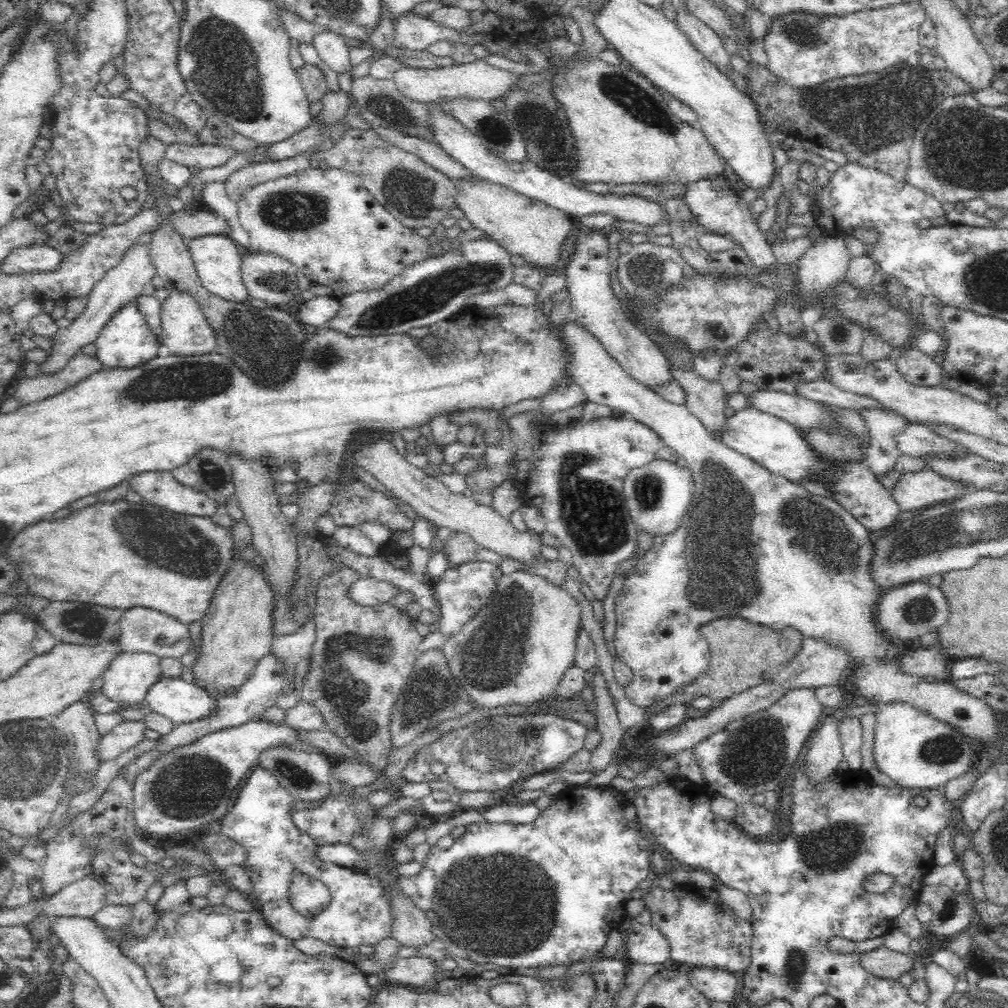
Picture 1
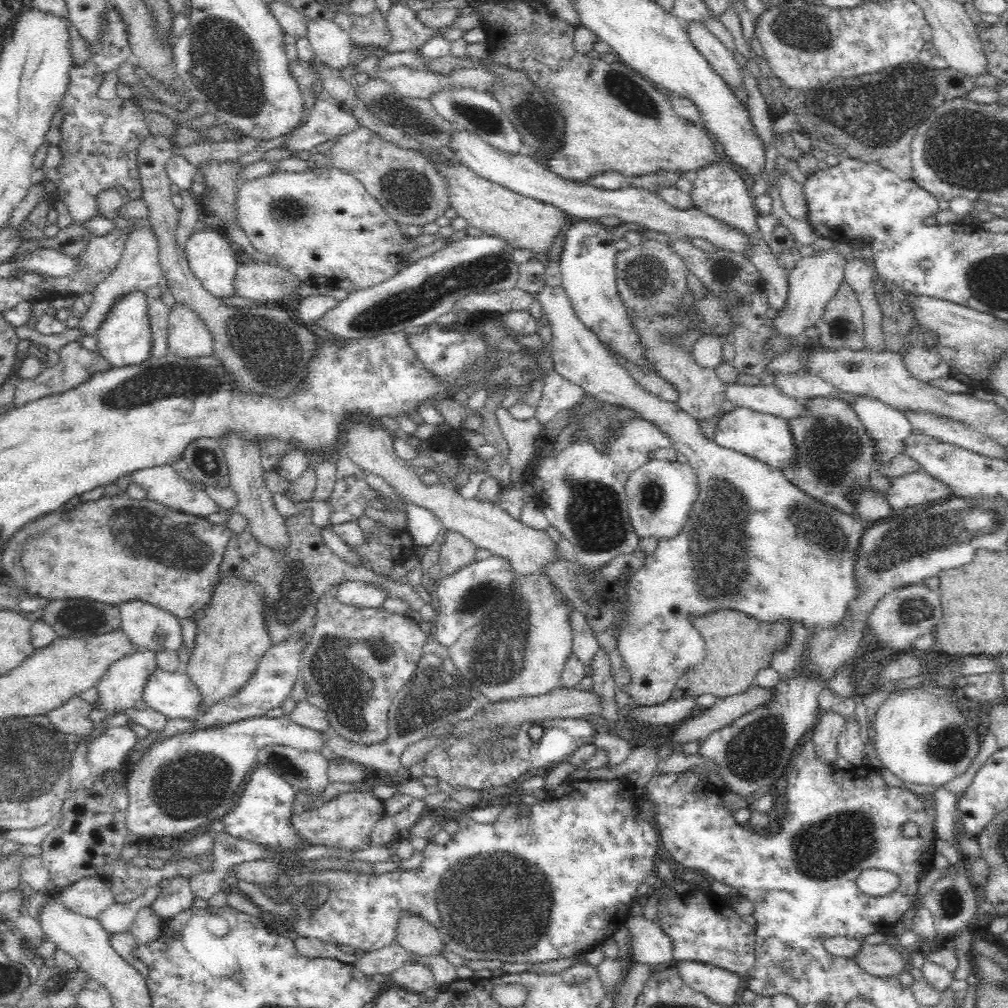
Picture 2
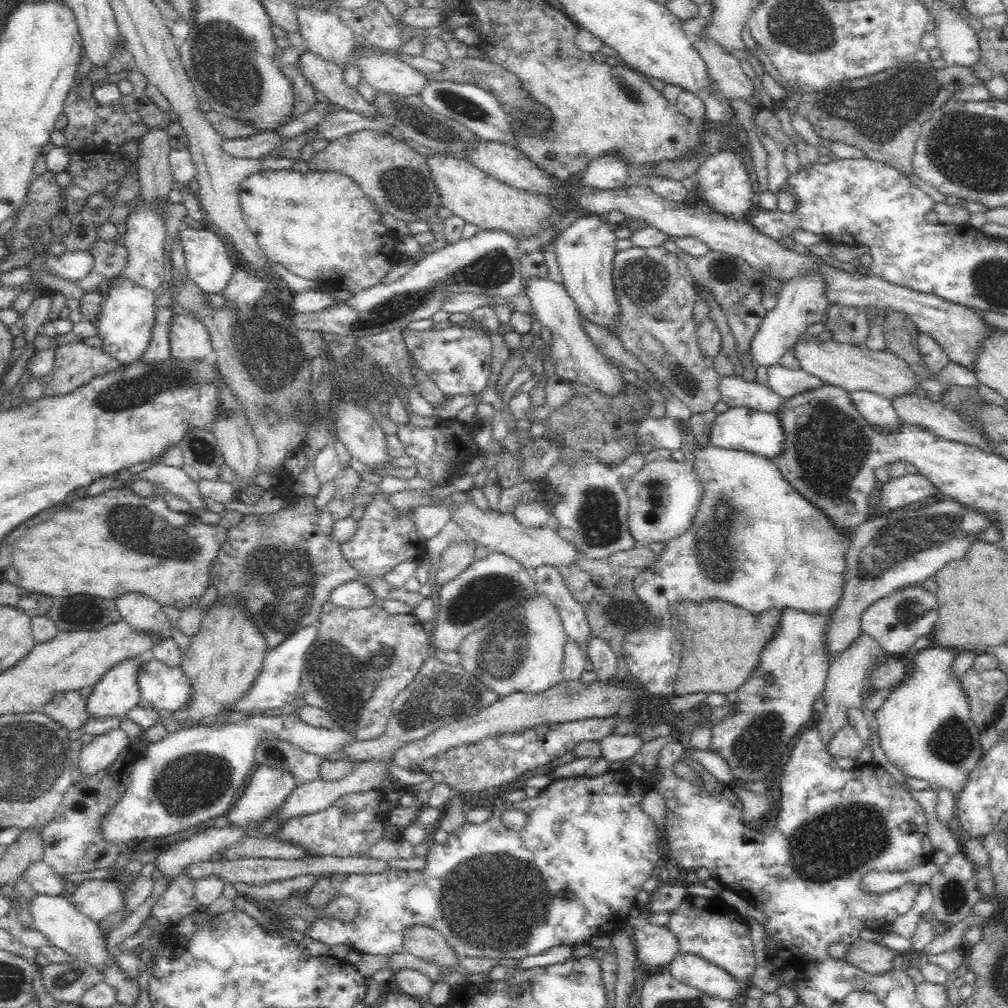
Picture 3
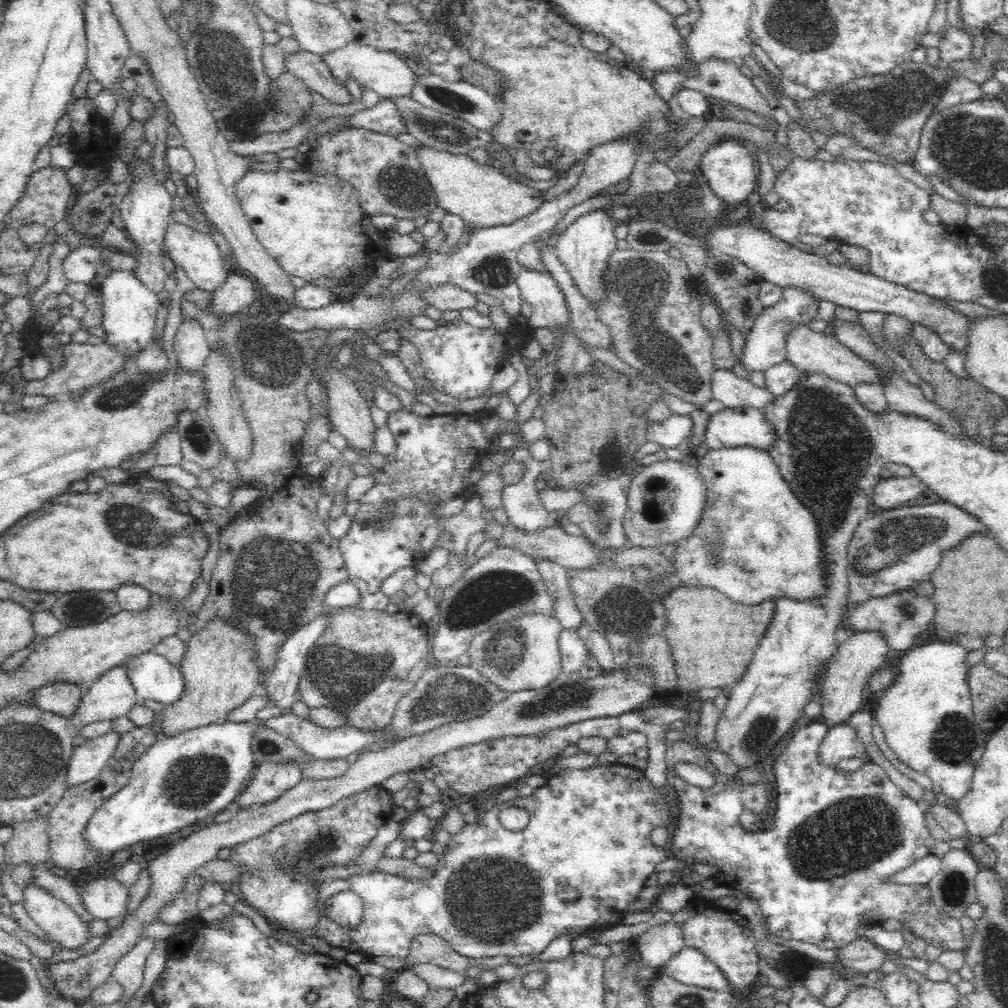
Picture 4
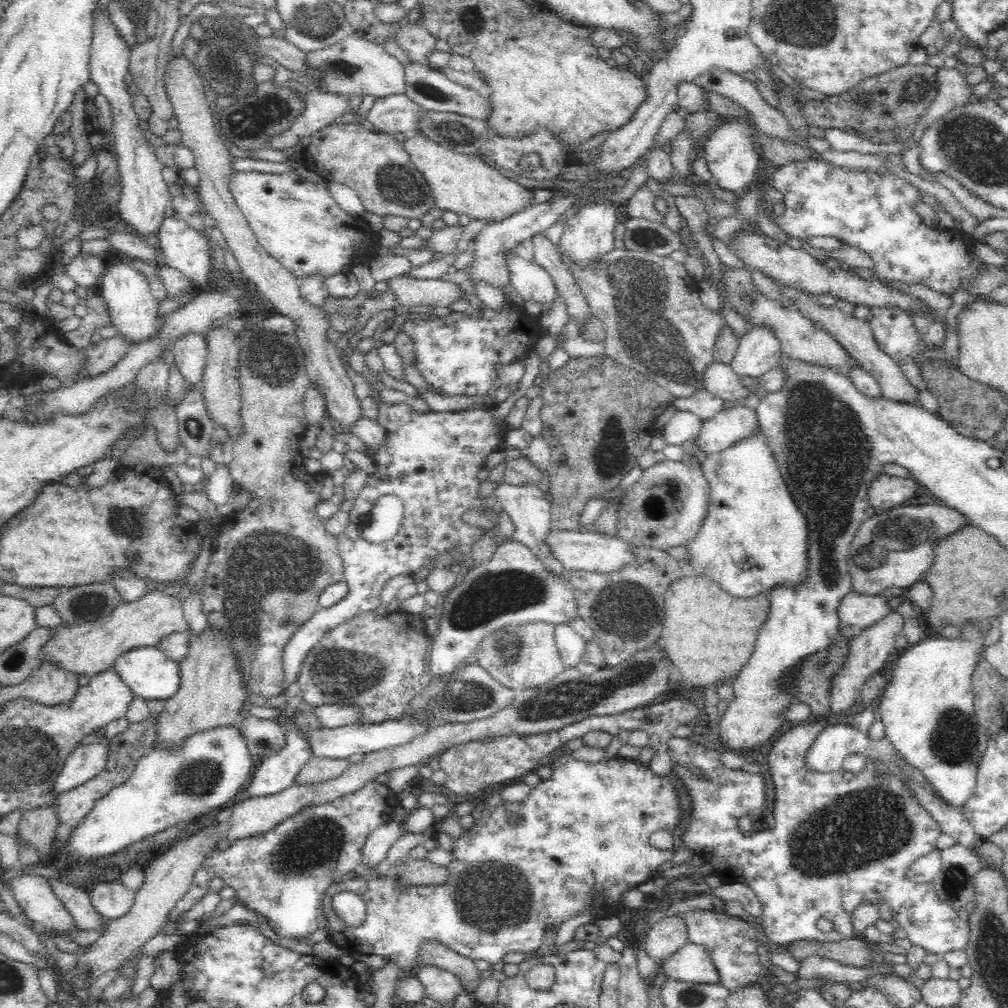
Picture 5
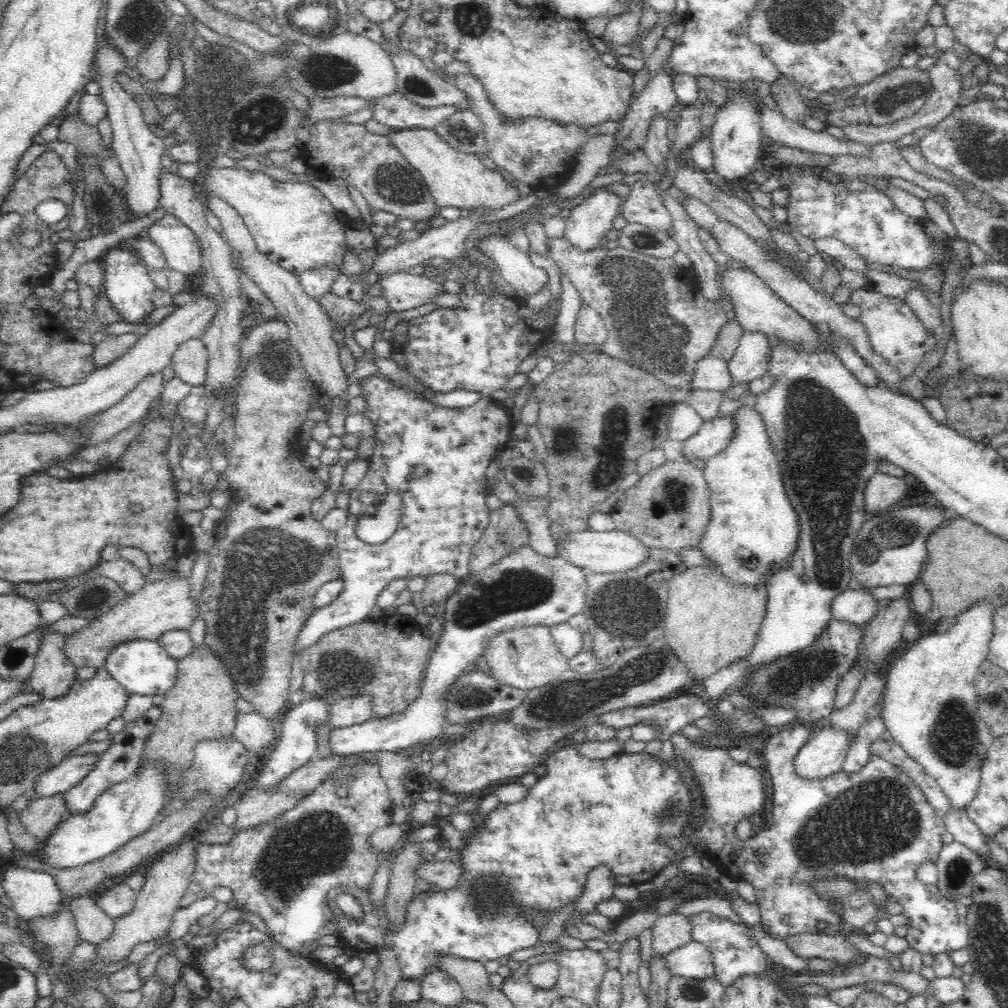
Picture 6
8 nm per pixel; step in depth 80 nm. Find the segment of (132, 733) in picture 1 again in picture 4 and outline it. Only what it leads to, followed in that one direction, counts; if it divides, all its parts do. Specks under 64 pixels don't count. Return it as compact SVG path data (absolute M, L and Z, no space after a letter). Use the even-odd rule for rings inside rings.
M108 731L75 746L68 764L68 783L77 785L98 776L109 765L110 757L114 756L118 744L120 734Z

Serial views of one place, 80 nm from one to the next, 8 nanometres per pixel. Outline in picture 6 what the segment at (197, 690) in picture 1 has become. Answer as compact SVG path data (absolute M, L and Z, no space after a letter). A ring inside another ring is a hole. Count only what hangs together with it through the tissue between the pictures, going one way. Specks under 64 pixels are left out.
M130 640L130 642L116 646L104 668L108 669L110 675L129 693L140 696L165 695L168 690L172 690L178 678L177 661L168 655L158 641Z

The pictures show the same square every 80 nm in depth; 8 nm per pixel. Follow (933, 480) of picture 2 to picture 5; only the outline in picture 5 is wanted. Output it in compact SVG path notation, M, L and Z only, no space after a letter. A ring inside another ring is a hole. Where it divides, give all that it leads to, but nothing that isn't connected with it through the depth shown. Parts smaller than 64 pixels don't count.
M881 473L868 490L868 498L875 510L892 509L916 496L918 484L915 478L901 478Z

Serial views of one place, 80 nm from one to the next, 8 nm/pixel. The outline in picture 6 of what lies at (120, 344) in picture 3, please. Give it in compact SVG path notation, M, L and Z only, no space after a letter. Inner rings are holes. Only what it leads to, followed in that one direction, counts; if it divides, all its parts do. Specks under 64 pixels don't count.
M120 246L112 248L101 261L104 273L101 293L119 314L119 321L130 326L146 326L146 322L140 320L144 314L152 314L156 308L152 300L156 286L147 273L147 266L131 250L124 250Z

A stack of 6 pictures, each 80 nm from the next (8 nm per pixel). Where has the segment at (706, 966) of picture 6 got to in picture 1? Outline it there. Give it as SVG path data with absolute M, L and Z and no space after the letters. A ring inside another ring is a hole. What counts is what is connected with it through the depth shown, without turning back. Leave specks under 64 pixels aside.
M693 967L687 974L688 982L710 1001L734 1003L736 977L730 971Z

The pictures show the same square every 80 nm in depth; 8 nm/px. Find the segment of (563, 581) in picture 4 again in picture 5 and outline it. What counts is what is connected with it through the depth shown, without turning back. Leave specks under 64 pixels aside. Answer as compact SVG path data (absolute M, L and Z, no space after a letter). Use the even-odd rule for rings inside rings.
M503 482L498 484L497 488L493 491L493 495L497 497L503 511L510 516L512 523L514 523L516 530L510 540L525 544L542 563L542 566L550 576L564 580L569 574L569 570L565 569L564 565L558 562L550 554L548 547L543 544L548 530L551 529L551 505L550 501L546 499L545 487L542 485L537 486L533 482L522 485L511 485Z

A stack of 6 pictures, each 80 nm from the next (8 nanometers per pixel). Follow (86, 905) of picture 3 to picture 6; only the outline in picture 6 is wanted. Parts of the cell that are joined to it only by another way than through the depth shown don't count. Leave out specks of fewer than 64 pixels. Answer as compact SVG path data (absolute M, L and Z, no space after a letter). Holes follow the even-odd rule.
M125 883L108 886L98 894L92 895L96 905L112 920L129 913L137 898L137 893L128 888Z

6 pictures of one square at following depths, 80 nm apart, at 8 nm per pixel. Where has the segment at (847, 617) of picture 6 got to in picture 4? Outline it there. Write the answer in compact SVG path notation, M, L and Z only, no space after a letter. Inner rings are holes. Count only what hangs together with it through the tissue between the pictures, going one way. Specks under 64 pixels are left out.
M912 588L893 592L882 598L862 602L854 612L850 612L850 626L855 632L877 632L882 636L889 650L904 652L914 648L918 636L931 636L932 622L936 614L936 603L932 596L920 595Z

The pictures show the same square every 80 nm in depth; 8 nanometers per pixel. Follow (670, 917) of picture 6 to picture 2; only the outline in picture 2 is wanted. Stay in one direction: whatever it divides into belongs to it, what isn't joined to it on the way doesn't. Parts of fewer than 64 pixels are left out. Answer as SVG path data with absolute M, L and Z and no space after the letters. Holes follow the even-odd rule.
M630 914L625 928L629 933L629 954L633 961L652 966L671 962L672 943L654 921Z

